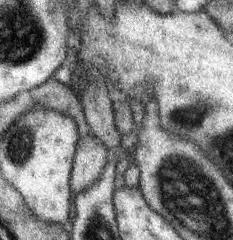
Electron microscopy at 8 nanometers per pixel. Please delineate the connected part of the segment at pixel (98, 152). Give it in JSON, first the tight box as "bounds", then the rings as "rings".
{"bounds":[70,134,110,194],"rings":[[[91,134],[87,139],[80,138],[76,149],[70,173],[70,188],[78,194],[91,188],[101,178],[110,150]]]}

